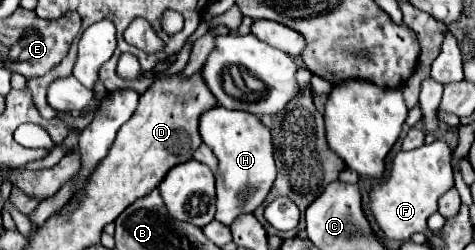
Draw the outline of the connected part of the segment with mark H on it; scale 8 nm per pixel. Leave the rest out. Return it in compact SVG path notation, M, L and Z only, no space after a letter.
M213 106L199 118L199 134L219 160L219 170L215 173L215 220L231 226L237 216L253 212L267 198L275 182L275 158L269 128L255 114Z

